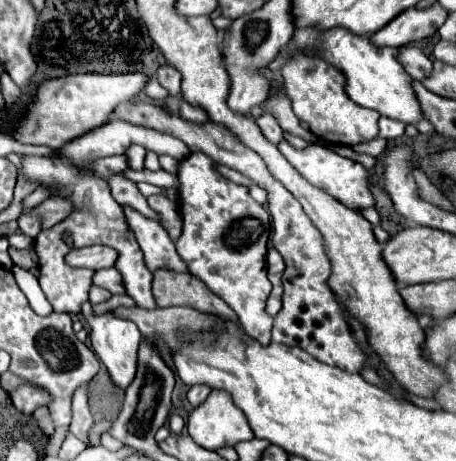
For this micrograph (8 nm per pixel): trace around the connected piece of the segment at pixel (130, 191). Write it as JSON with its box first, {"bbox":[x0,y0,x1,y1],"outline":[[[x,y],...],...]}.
{"bbox":[107,172,157,218],"outline":[[[117,172],[117,174],[111,174],[107,182],[109,182],[109,188],[111,188],[113,198],[121,206],[131,206],[131,208],[139,210],[141,214],[145,214],[149,218],[157,218],[157,214],[149,208],[145,196],[139,192],[139,188],[137,188],[137,184],[133,180],[129,180],[121,172]]]}

